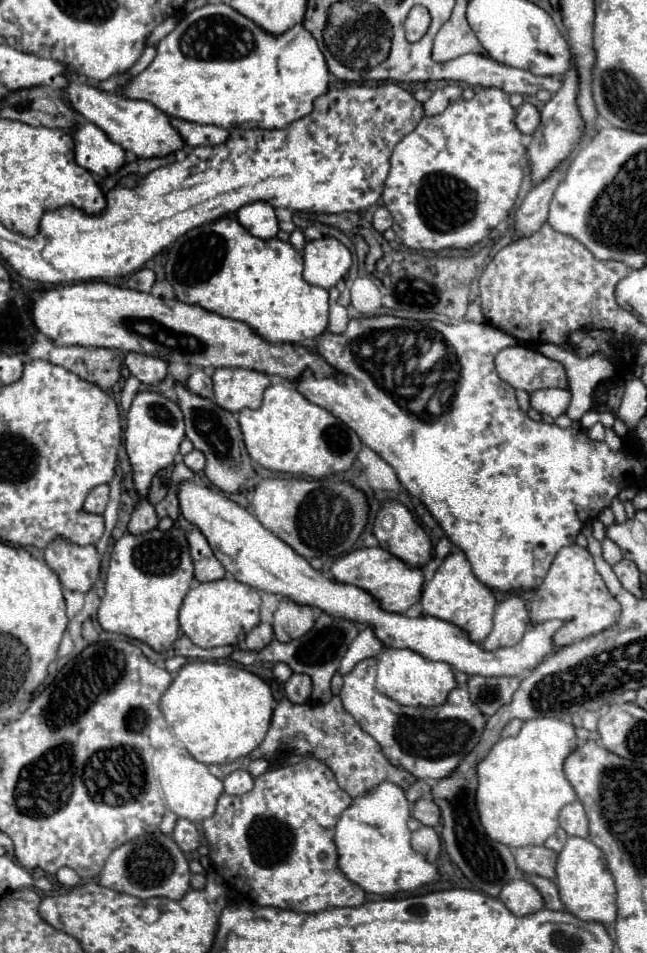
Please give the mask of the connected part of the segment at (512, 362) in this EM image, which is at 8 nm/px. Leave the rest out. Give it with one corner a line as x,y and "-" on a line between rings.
526,346
500,350
496,356
496,372
506,384
528,394
540,388
568,388
564,366

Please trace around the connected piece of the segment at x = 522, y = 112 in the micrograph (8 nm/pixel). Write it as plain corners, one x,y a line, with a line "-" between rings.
524,102
522,106
516,108
516,116
514,116
514,124
522,134
532,134
536,130
540,122
540,112
536,106

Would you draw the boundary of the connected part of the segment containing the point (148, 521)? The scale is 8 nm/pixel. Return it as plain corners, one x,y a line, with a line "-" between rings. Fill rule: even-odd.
142,500
132,514
132,520
128,524
128,532
134,532
134,536
140,536
142,532
154,530
156,524
158,524
158,518
154,512
154,506
150,506
146,500

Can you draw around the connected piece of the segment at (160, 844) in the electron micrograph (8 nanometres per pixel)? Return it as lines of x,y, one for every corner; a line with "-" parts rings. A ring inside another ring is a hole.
156,830
116,848
106,860
106,866
98,876
98,884
142,900
152,896
180,900
190,888
190,868
184,852
178,848
178,844
174,844
174,838

